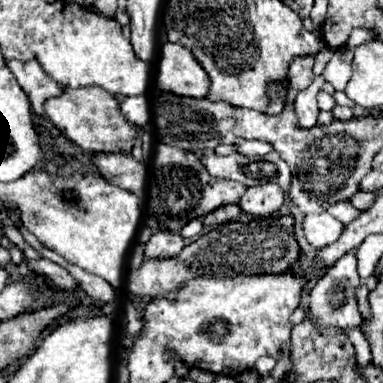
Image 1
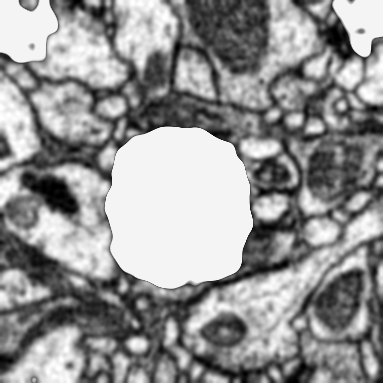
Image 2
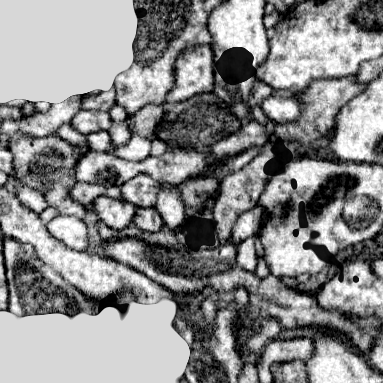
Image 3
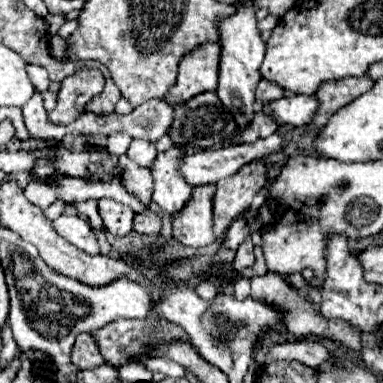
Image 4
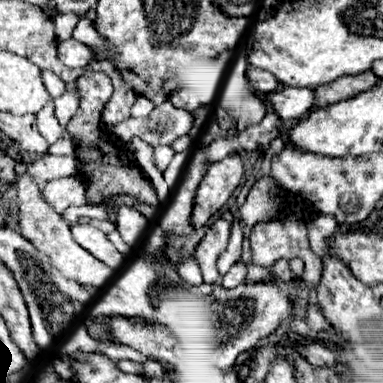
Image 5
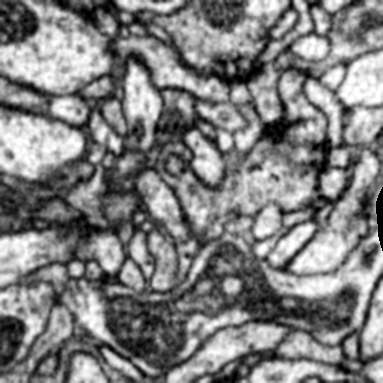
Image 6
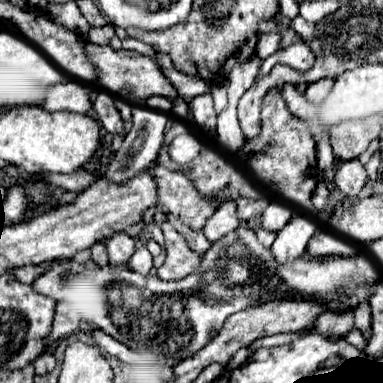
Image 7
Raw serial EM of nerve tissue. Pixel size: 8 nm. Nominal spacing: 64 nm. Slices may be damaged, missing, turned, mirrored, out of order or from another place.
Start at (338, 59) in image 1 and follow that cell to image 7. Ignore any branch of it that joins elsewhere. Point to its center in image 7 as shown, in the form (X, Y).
(317, 93)

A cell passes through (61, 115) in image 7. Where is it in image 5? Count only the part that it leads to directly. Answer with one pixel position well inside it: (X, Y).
(379, 121)

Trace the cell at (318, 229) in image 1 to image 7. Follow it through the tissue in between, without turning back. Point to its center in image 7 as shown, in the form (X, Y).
(293, 239)

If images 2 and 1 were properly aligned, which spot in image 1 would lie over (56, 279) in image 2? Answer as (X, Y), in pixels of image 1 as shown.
(74, 283)

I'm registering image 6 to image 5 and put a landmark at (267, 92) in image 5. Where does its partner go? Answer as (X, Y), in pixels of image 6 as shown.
(101, 100)

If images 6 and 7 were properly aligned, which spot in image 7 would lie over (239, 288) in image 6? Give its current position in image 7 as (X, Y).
(247, 276)

